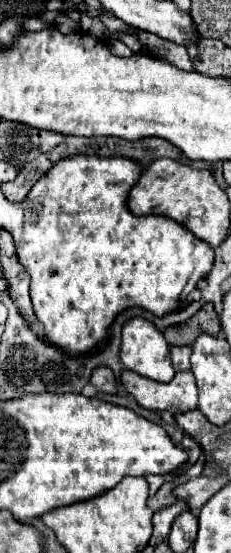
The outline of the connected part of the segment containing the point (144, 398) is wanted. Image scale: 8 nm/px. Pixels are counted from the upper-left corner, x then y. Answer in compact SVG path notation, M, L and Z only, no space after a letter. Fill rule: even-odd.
M123 370L123 388L147 410L167 410L167 412L187 412L197 408L197 384L191 372L177 372L167 384L139 376L137 372Z

